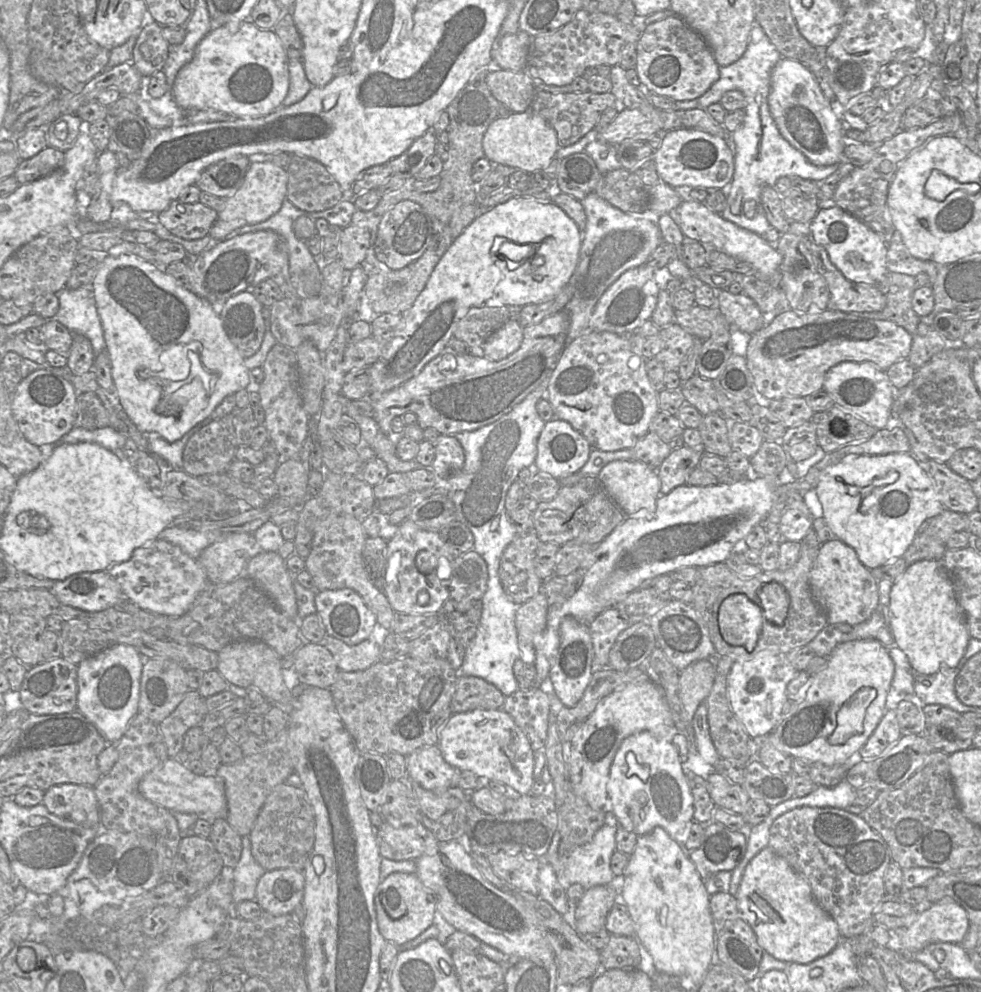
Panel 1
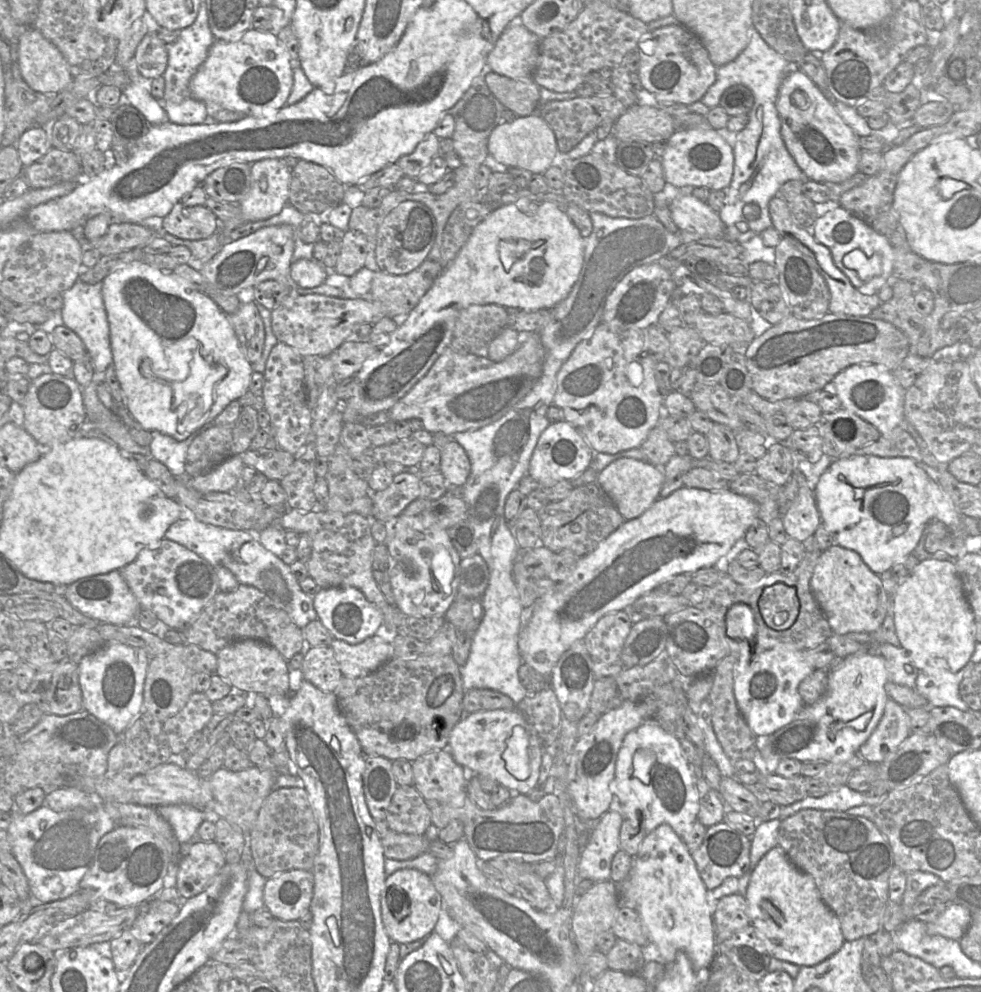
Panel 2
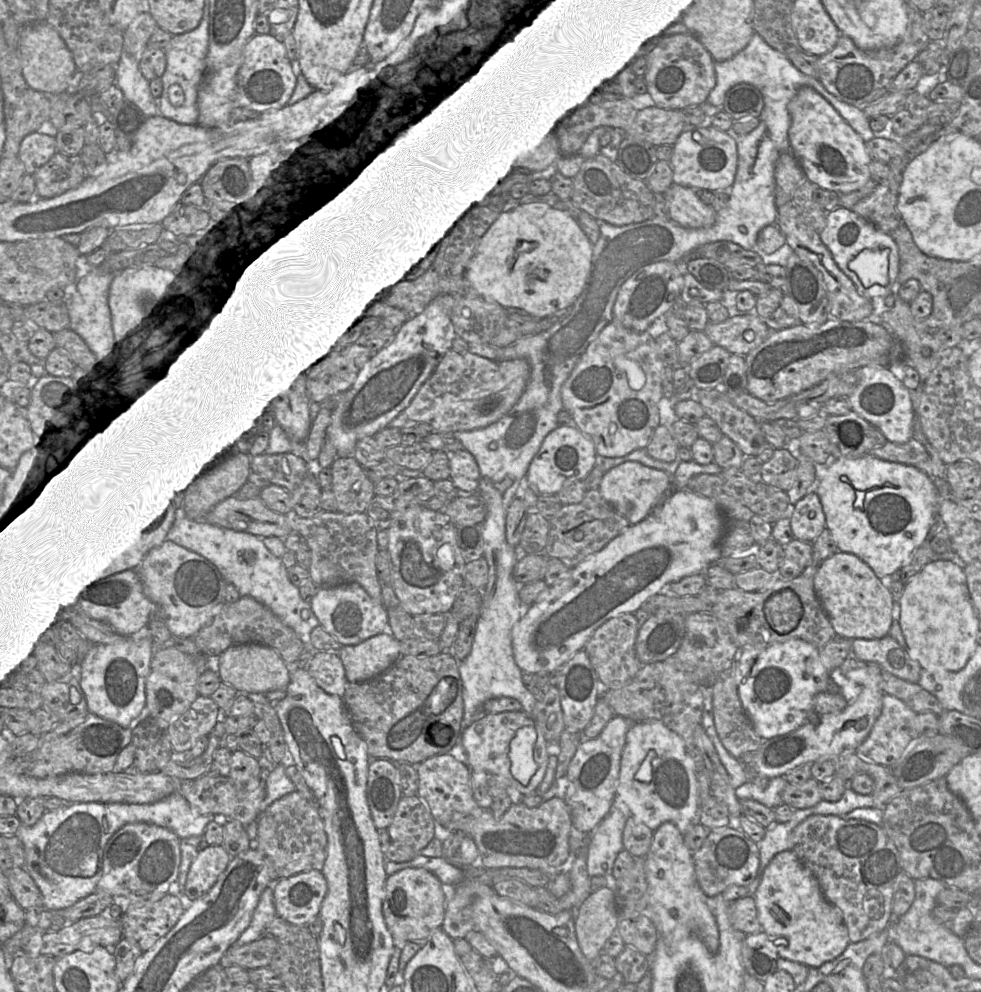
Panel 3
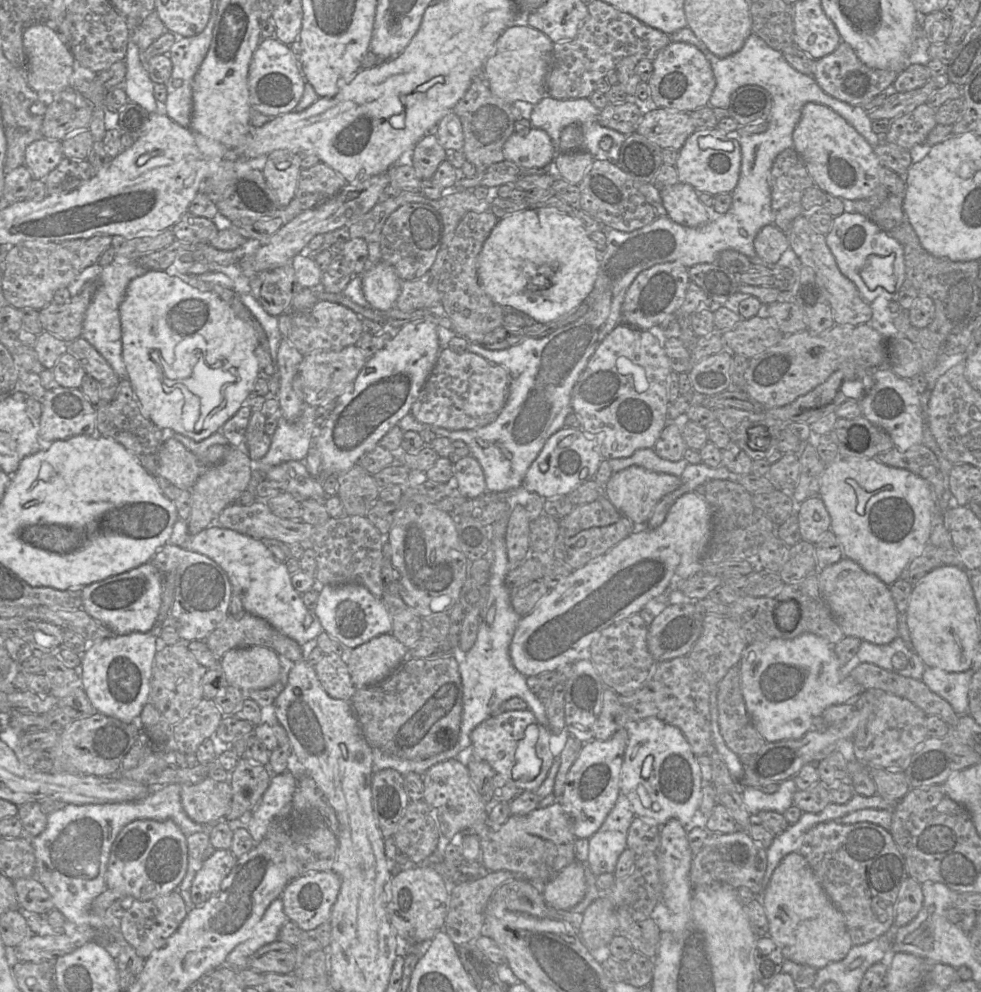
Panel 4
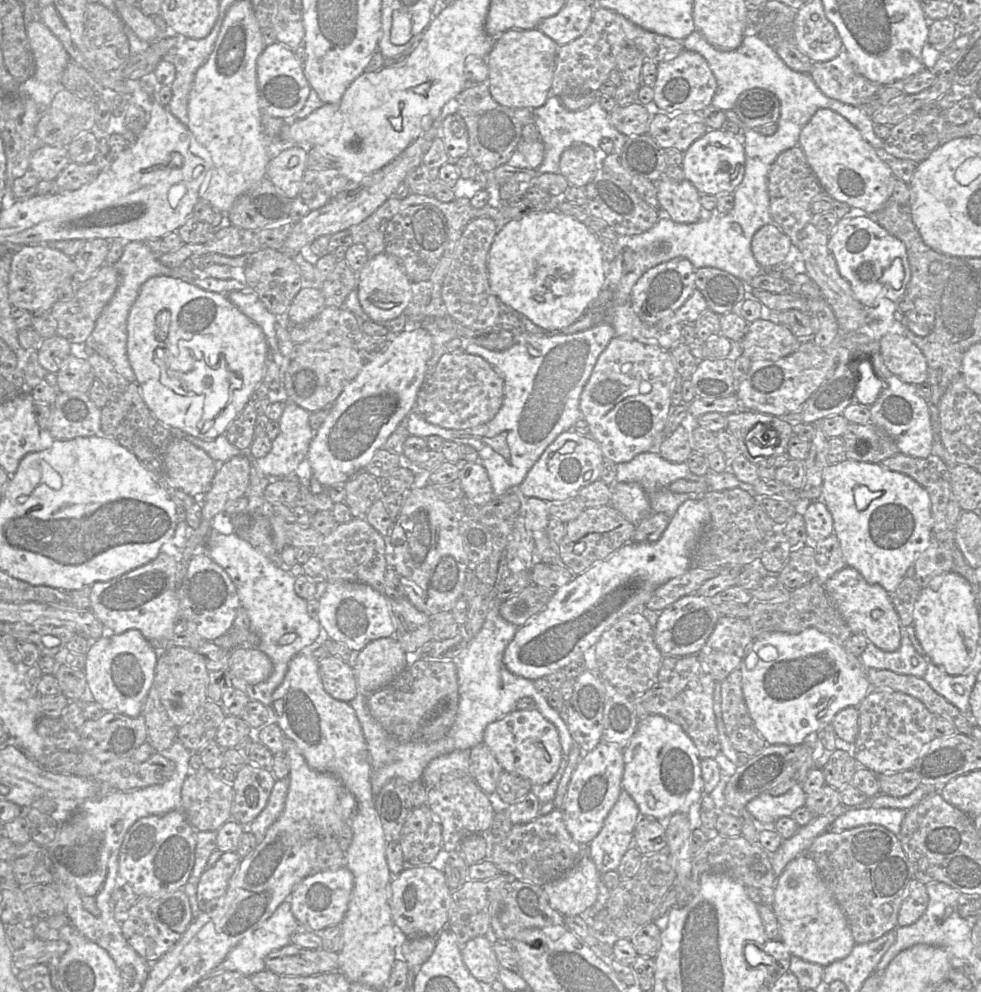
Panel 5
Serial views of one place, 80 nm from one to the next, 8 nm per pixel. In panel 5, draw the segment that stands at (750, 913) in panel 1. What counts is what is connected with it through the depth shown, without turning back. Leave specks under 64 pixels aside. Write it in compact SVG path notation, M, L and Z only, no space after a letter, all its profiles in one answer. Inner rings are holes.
M801 855L788 862L778 876L771 909L779 923L781 941L792 956L799 957L806 962L826 967L846 958L856 944L845 912L822 880L816 863L808 855Z

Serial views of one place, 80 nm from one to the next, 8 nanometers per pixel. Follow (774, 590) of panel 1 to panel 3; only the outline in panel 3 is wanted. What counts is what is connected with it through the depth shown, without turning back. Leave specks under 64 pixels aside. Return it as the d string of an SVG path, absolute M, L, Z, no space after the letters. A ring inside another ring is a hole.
M790 589L773 593L764 604L764 614L769 626L779 634L794 630L803 614L797 594Z

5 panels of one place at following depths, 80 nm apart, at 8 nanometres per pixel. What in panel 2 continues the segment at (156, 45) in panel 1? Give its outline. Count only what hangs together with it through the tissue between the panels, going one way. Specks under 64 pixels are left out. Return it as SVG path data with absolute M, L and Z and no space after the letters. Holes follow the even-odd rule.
M155 27L150 28L136 48L133 64L145 79L152 80L163 76L167 63L166 44L157 36Z

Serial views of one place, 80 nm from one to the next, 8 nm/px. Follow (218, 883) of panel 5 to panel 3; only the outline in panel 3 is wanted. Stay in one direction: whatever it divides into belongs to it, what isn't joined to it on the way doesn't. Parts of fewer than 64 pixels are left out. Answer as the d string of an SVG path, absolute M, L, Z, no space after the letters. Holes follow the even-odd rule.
M207 845L200 850L186 878L185 895L189 900L193 902L203 897L216 883L230 860L231 857L222 845Z

